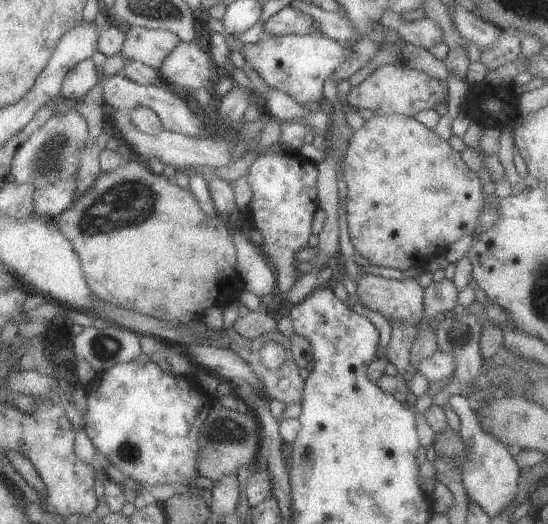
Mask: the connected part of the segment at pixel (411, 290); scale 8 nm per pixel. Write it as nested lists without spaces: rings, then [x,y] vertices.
[[[363,274],[356,280],[357,302],[361,302],[365,308],[381,313],[390,323],[401,321],[408,325],[416,325],[422,320],[424,289],[415,279],[387,279],[381,276]]]

